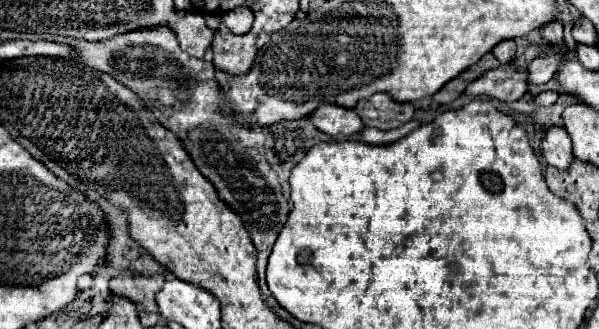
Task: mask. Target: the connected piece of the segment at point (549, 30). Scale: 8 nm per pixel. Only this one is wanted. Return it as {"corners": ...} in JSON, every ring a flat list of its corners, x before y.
{"corners":[[554,19,554,21,550,21,548,25,540,27,540,31,542,31,542,35,546,37,546,43,550,43,550,45,558,45,558,43,562,43,562,33,564,33,564,29,562,29,562,21]]}

